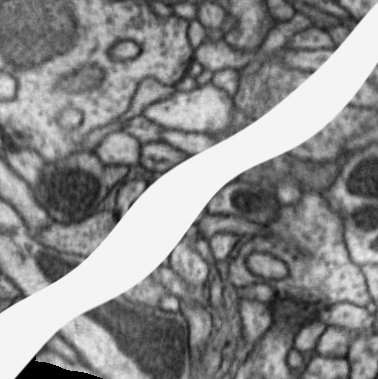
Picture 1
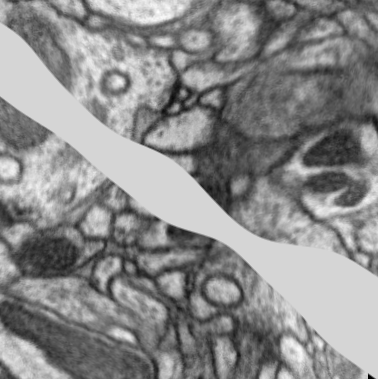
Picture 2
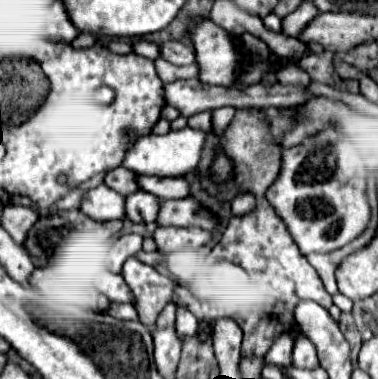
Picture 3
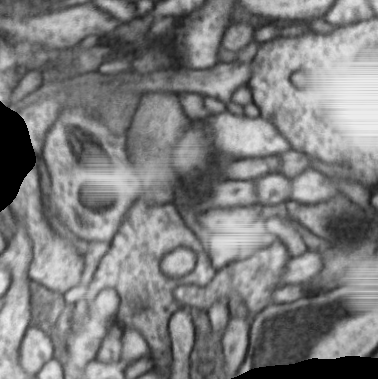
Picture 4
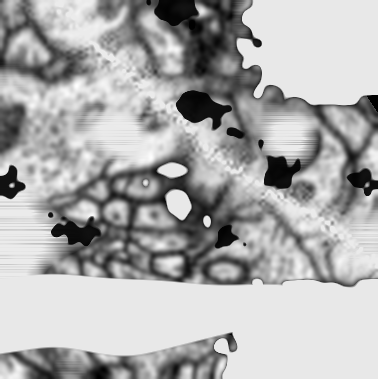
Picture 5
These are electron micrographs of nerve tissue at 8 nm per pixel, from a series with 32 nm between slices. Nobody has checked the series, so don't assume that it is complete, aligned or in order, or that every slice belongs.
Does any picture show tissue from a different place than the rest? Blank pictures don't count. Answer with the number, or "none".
none

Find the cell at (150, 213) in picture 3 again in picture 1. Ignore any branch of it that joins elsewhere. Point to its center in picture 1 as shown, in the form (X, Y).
(160, 156)

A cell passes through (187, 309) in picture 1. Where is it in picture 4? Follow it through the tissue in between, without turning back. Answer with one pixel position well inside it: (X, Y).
(234, 339)

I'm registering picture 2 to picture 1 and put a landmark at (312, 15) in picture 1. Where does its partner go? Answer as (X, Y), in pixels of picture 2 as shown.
(316, 5)

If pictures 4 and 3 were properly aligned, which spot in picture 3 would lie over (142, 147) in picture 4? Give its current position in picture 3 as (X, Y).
(263, 158)

